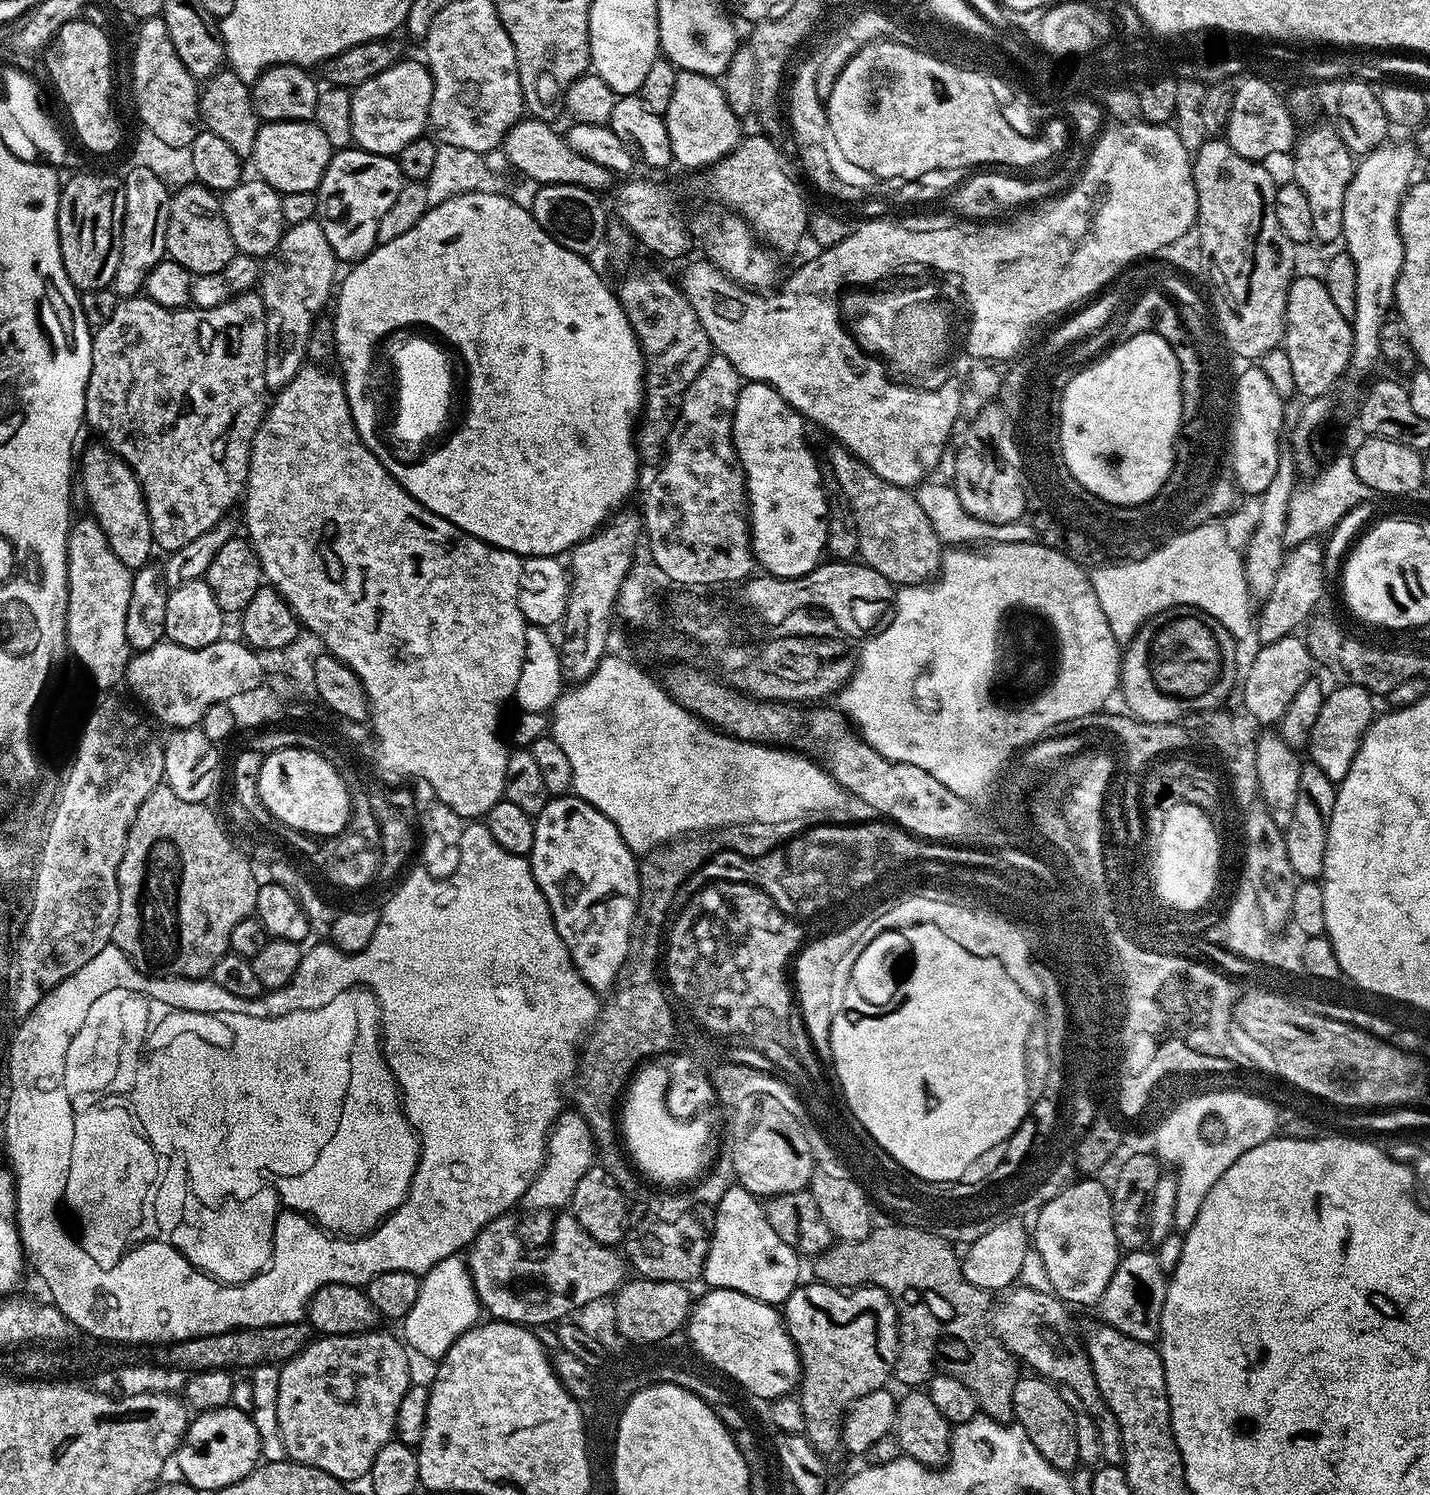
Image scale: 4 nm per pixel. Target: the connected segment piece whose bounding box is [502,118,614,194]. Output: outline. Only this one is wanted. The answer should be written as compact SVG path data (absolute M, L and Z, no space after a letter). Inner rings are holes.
M522 118L504 135L502 151L505 161L512 164L524 176L537 180L537 185L573 184L597 194L604 194L608 187L613 187L614 173L598 166L598 162L590 162L590 158L582 158L582 154L574 151L563 135L552 129L551 123L535 118Z

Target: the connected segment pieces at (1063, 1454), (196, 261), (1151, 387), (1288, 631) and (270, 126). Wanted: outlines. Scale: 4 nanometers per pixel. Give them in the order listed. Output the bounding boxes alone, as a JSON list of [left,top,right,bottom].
[[1012,1374,1080,1473],[166,182,238,277],[1060,333,1186,506],[1254,539,1324,644],[250,120,334,192]]

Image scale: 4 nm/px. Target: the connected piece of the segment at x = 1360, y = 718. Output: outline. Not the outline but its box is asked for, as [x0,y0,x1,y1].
[1306,684,1374,782]

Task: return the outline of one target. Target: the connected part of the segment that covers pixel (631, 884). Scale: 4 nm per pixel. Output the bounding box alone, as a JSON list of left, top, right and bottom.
[526,794,640,994]

